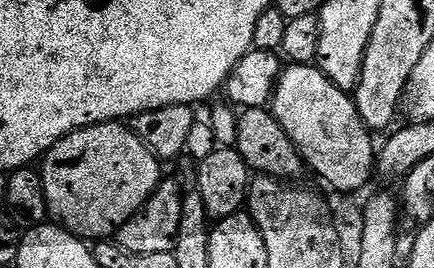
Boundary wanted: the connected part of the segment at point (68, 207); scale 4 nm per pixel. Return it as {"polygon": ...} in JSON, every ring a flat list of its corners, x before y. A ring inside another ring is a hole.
{"polygon":[[122,122,98,123,69,133,41,160,50,218,80,240,106,240,118,233,159,188,159,167,161,161]]}

